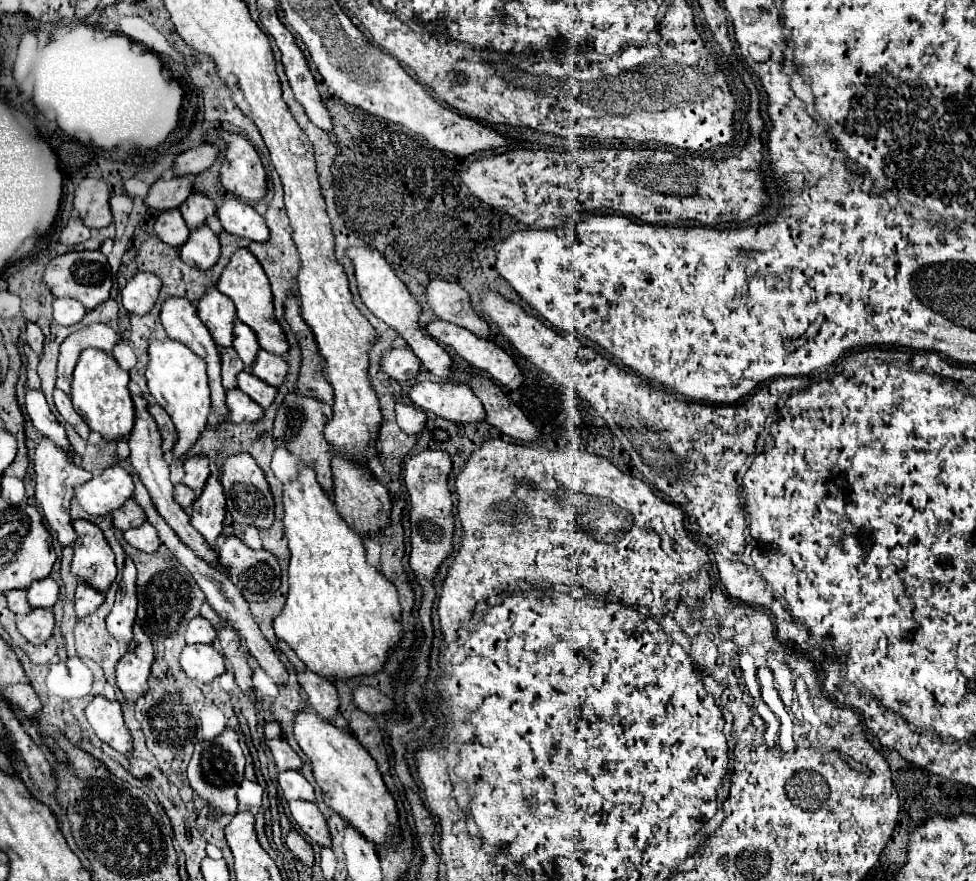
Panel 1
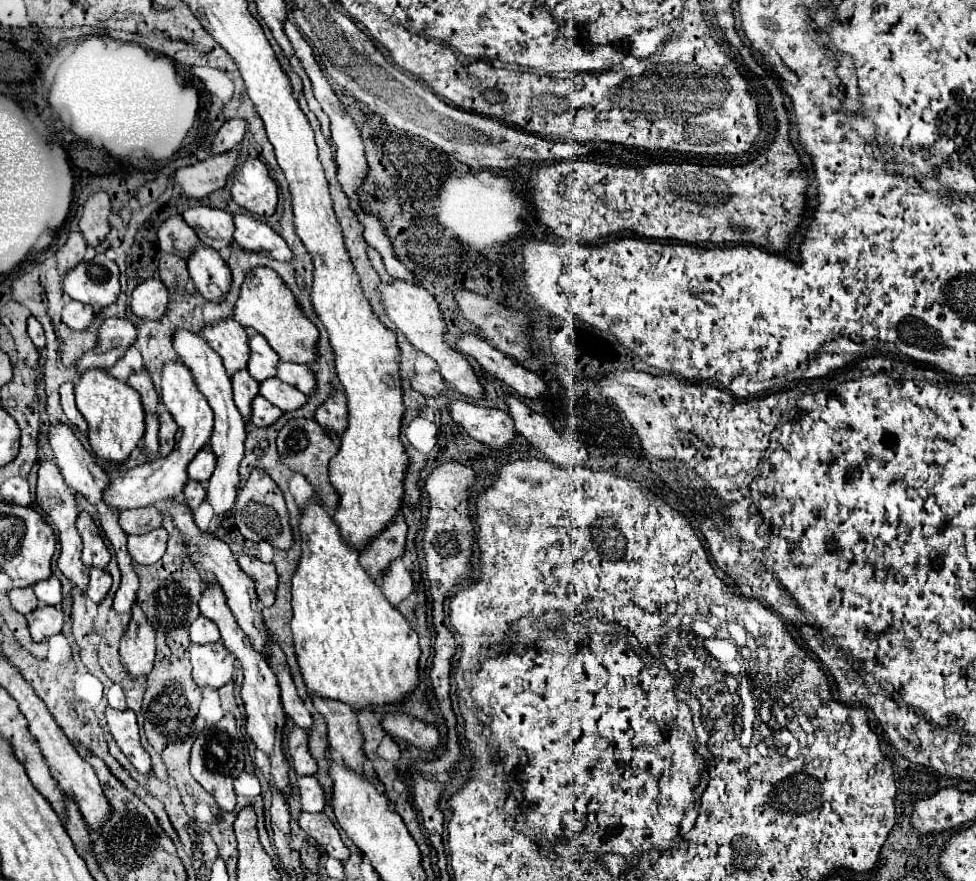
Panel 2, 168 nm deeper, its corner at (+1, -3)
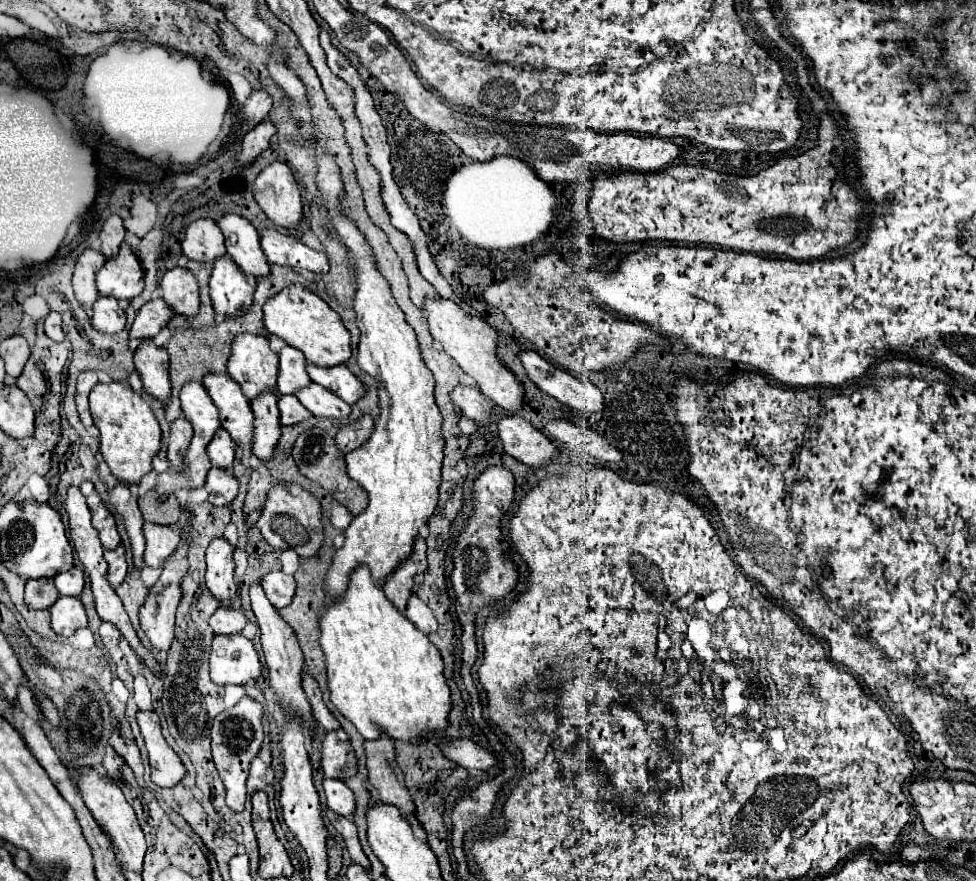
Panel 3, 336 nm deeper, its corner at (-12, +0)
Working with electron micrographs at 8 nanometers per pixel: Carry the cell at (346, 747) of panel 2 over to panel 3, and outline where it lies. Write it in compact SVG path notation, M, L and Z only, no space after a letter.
M382 734L376 740L364 740L364 752L366 752L368 780L378 790L380 800L398 806L402 816L414 812L410 792L406 790L404 784L404 774L402 770L398 770L394 762L392 740L386 734Z

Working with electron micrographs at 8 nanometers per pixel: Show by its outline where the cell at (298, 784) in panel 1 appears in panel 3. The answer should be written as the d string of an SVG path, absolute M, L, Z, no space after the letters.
M324 780L324 794L326 794L326 806L340 816L350 816L354 812L354 794L342 780Z

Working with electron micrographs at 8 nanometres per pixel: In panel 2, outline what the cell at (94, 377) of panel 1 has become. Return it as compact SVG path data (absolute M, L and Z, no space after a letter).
M91 369L83 373L79 383L75 385L75 397L77 397L77 409L89 423L91 451L105 461L113 463L127 461L131 451L141 443L145 433L145 415L139 393L131 389L127 383L117 381L115 377L99 369Z

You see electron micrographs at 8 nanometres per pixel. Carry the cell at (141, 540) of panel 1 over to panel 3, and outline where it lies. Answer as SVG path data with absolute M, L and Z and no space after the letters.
M146 522L144 538L146 538L144 562L150 568L160 568L168 560L168 556L178 548L182 540L182 524L176 522L172 526L156 526Z

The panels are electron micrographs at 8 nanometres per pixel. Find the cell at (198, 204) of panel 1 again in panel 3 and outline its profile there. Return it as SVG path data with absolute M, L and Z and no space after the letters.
M222 214L216 224L226 238L226 252L240 266L240 270L254 276L266 274L268 260L260 248L260 238L252 222L238 214Z

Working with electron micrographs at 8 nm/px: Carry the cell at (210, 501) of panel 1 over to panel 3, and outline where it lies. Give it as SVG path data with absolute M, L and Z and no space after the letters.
M206 372L202 380L210 398L220 410L222 428L232 436L238 446L240 462L244 466L252 464L252 436L254 436L254 414L248 398L236 380L228 376L228 372Z

